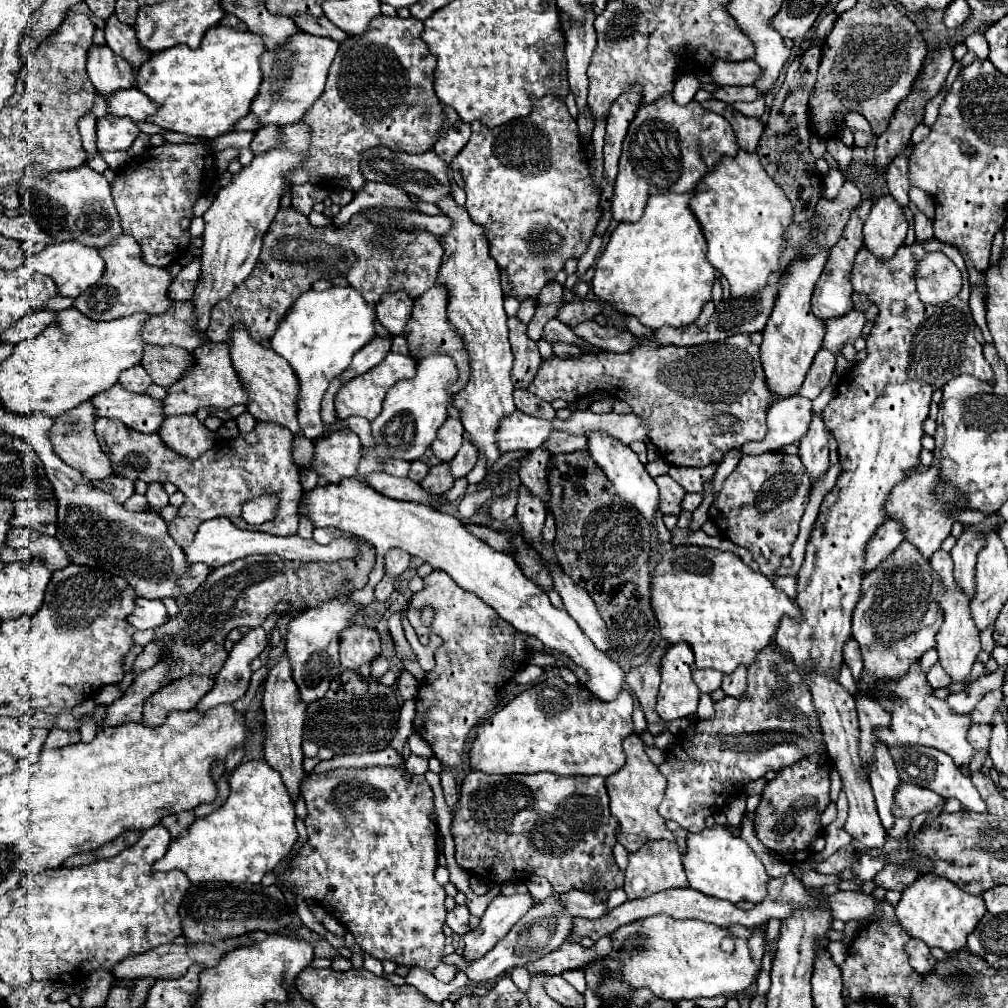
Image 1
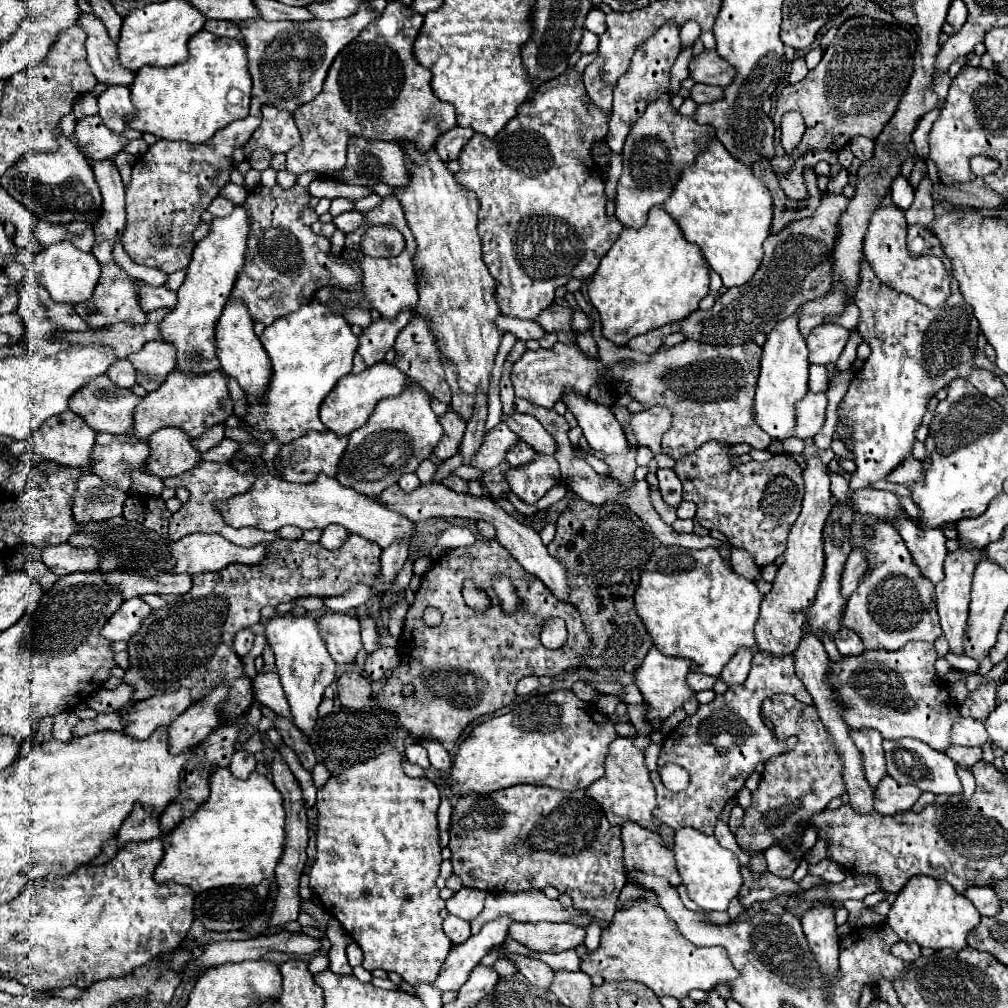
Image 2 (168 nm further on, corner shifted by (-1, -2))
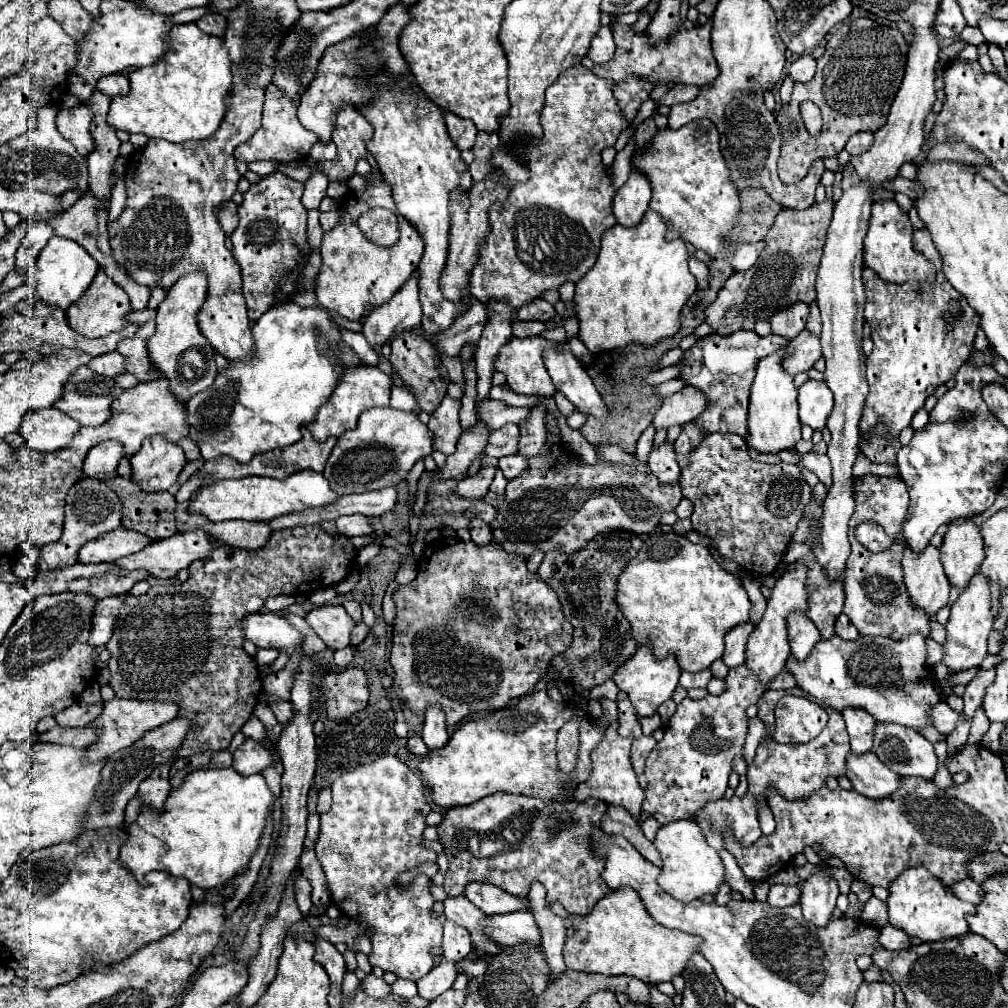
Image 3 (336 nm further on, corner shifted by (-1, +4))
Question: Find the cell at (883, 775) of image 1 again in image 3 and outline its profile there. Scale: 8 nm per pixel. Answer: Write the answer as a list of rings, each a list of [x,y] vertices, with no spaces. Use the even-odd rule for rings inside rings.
[[[843,710],[843,720],[851,736],[851,752],[853,754],[873,752],[875,720],[869,714],[863,714],[863,710]]]

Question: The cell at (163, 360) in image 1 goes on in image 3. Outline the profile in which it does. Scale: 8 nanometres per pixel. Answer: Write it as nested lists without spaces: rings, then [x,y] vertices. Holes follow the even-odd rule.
[[[153,320],[143,324],[133,338],[125,338],[117,346],[117,352],[127,358],[127,372],[131,372],[139,382],[155,382],[163,378],[147,350],[147,340],[151,338],[151,334],[155,334]]]

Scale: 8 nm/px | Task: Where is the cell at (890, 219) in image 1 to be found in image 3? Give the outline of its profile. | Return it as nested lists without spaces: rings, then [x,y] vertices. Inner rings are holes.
[[[895,200],[875,202],[871,210],[869,232],[865,236],[865,266],[873,268],[885,282],[923,282],[927,286],[935,286],[935,264],[915,250],[913,232],[907,212],[903,212]]]

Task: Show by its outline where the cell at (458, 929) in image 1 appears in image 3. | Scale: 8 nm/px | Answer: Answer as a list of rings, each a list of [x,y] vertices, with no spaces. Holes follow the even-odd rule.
[[[445,920],[445,932],[443,932],[443,956],[447,960],[463,960],[471,954],[471,938],[467,930],[453,920]]]

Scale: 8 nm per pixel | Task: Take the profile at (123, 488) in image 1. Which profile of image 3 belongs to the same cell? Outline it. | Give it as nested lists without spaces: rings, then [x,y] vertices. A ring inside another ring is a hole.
[[[81,478],[79,482],[75,482],[67,494],[67,506],[65,506],[65,526],[63,526],[63,534],[59,538],[59,542],[47,544],[41,548],[41,558],[39,558],[39,570],[53,570],[53,568],[63,568],[63,566],[71,566],[77,562],[75,552],[79,550],[79,546],[83,546],[85,542],[97,538],[99,534],[111,532],[115,528],[121,526],[121,502],[115,496],[115,492],[107,486],[107,482],[97,480],[97,478]]]

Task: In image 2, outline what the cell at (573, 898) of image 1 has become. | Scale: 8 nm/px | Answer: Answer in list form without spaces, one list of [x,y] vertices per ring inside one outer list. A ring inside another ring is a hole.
[[[541,890],[527,892],[489,892],[485,898],[485,910],[471,922],[477,934],[485,922],[497,920],[499,916],[511,916],[517,922],[569,922],[583,912],[575,908],[563,908],[559,900],[549,900]]]

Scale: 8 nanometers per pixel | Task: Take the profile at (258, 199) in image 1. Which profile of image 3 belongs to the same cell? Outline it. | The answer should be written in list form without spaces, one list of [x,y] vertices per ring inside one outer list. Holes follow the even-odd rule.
[[[197,270],[197,272],[191,272],[183,278],[179,278],[167,292],[167,298],[159,304],[157,318],[155,318],[157,330],[149,338],[151,360],[169,378],[171,388],[177,394],[181,394],[179,398],[183,398],[183,402],[187,402],[193,394],[207,390],[217,376],[215,350],[197,326],[197,314],[199,314],[201,306],[205,304],[205,300],[207,300],[205,270]]]

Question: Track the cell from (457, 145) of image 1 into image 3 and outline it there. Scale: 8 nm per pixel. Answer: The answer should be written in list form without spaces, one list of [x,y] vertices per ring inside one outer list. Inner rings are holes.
[[[443,112],[445,116],[445,124],[447,124],[447,130],[449,130],[449,136],[451,140],[455,142],[455,146],[459,150],[469,150],[475,142],[475,136],[477,136],[477,128],[471,120],[465,120],[465,118],[459,118],[451,112]]]

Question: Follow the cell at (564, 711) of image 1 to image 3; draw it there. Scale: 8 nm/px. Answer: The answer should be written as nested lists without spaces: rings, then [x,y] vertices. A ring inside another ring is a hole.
[[[533,692],[523,696],[511,708],[501,708],[493,714],[461,724],[451,734],[443,750],[429,752],[419,764],[419,770],[431,788],[431,800],[443,808],[471,804],[495,792],[523,792],[543,800],[571,800],[575,786],[589,780],[591,752],[605,734],[603,726],[597,726],[589,716],[583,718],[577,766],[571,772],[571,782],[561,782],[561,770],[557,766],[555,754],[555,736],[557,730],[573,718],[573,714],[573,704],[555,702],[547,696],[547,692]]]

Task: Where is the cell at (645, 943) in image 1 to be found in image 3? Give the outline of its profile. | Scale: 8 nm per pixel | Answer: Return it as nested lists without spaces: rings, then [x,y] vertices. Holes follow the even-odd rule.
[[[619,888],[611,894],[607,894],[603,900],[599,900],[591,914],[583,916],[579,930],[573,934],[573,938],[567,940],[563,956],[565,956],[565,964],[569,970],[595,972],[595,974],[605,974],[605,976],[625,974],[625,976],[641,978],[647,984],[659,984],[659,982],[671,982],[673,976],[683,974],[683,970],[691,962],[691,956],[699,952],[701,942],[703,942],[703,938],[697,938],[697,936],[657,924],[651,918],[651,914],[645,910],[643,900],[639,898],[639,894],[635,890]]]

